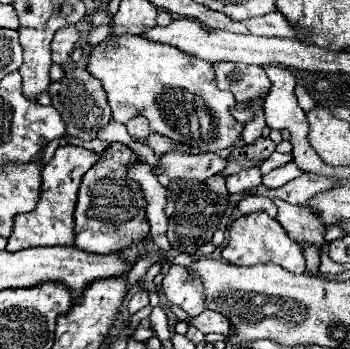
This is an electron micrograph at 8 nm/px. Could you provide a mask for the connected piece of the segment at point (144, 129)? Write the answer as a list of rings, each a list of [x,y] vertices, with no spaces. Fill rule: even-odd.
[[[133,116],[133,120],[127,124],[127,130],[133,138],[147,138],[151,134],[149,120],[145,120],[145,116]]]

